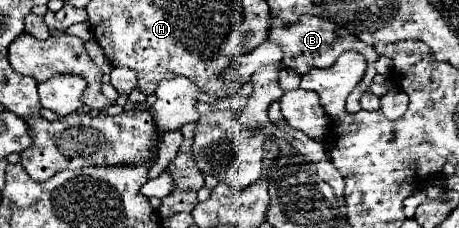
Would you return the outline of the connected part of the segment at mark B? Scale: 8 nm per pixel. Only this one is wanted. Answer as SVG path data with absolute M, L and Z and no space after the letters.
M315 17L301 19L297 24L289 28L273 27L270 31L269 38L273 42L280 42L280 47L283 51L282 64L286 68L292 68L292 70L300 72L300 74L306 74L306 70L310 70L310 68L326 68L326 66L331 66L338 56L345 51L354 50L354 52L362 54L366 58L366 74L362 76L362 80L358 82L358 86L350 92L348 102L346 102L346 110L348 112L358 112L360 110L360 96L372 84L372 76L376 74L374 62L376 62L378 54L374 52L372 46L364 44L356 36L348 33L346 28L336 26L333 22L325 21L323 18Z

